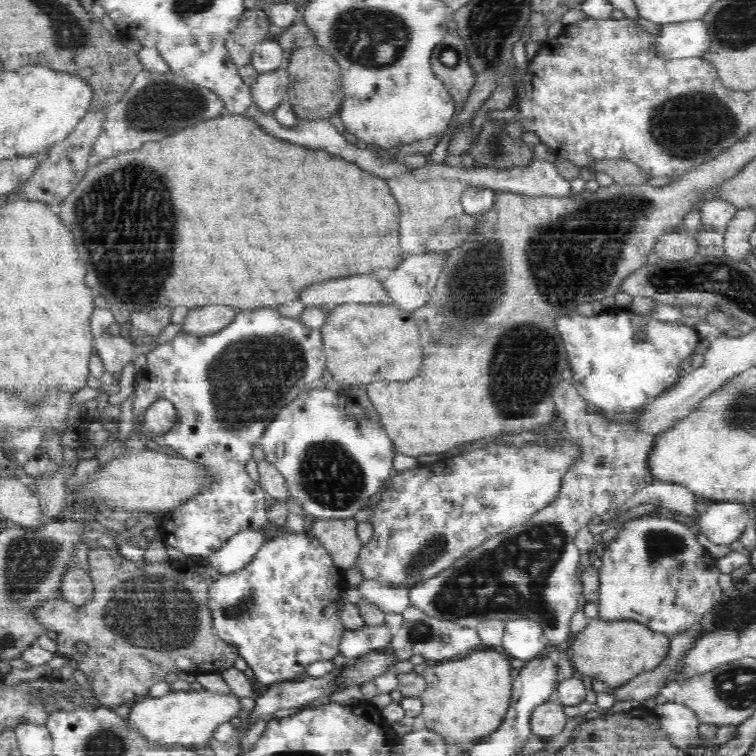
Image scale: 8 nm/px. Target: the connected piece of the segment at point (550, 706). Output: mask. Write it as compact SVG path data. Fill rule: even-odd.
M550 700L544 704L538 705L530 718L530 726L532 733L536 736L550 736L560 734L564 730L566 715L563 712L564 707L559 703L554 703Z

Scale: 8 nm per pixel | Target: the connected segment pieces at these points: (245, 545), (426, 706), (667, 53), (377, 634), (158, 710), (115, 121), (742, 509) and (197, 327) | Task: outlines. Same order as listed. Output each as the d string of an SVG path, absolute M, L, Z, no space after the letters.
M244 530L229 540L215 554L210 556L208 563L219 570L219 575L232 574L251 562L260 547L270 540L262 530Z
M471 652L464 660L440 661L433 666L427 666L422 676L426 681L426 690L419 694L423 707L421 710L425 727L442 735L445 741L469 748L478 740L494 731L510 706L510 696L515 671L511 668L510 657L502 656L501 652Z
M700 18L687 22L662 25L660 34L654 35L657 51L665 59L700 57L710 50L713 38Z
M362 626L358 630L346 630L339 644L339 653L348 660L364 653L386 648L393 639L391 630L383 626Z
M170 691L161 697L145 696L131 705L128 718L136 723L140 733L146 739L165 746L182 745L201 747L213 737L214 730L224 720L236 716L240 704L236 696L210 694L210 692L174 692Z
M145 69L134 78L122 100L109 110L93 147L93 154L101 160L122 154L122 150L136 150L144 142L162 140L188 126L196 126L227 113L222 99L214 91L187 81L171 71L159 74Z
M717 501L698 519L700 532L715 545L730 545L738 541L748 526L748 507L736 501Z
M228 306L196 307L190 309L180 332L207 335L218 332L235 319L240 310Z

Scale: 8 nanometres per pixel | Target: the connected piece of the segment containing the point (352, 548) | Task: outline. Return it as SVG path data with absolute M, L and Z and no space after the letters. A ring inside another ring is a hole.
M353 517L328 521L318 519L317 522L314 522L310 527L307 527L307 529L309 530L309 536L316 538L318 542L322 543L322 547L326 548L330 557L334 560L334 565L345 570L356 564L363 543L361 539L358 538L358 523Z

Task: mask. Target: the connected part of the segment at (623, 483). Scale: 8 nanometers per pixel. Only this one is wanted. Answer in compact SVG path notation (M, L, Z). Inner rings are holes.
M562 379L554 389L553 401L557 414L565 422L565 430L570 439L582 447L582 456L570 466L562 482L561 494L556 501L545 509L538 510L529 522L516 526L506 532L488 538L481 546L469 551L450 568L440 574L416 584L409 591L410 605L424 614L438 620L448 620L463 628L477 628L484 619L510 621L518 618L530 618L541 625L549 644L561 646L568 642L572 630L570 624L578 608L578 597L583 592L580 570L581 552L574 540L578 530L588 527L592 515L601 517L610 510L617 510L642 488L650 486L654 478L648 460L655 444L654 435L635 432L631 422L613 422L605 415L594 414L586 405L577 387L569 380Z

